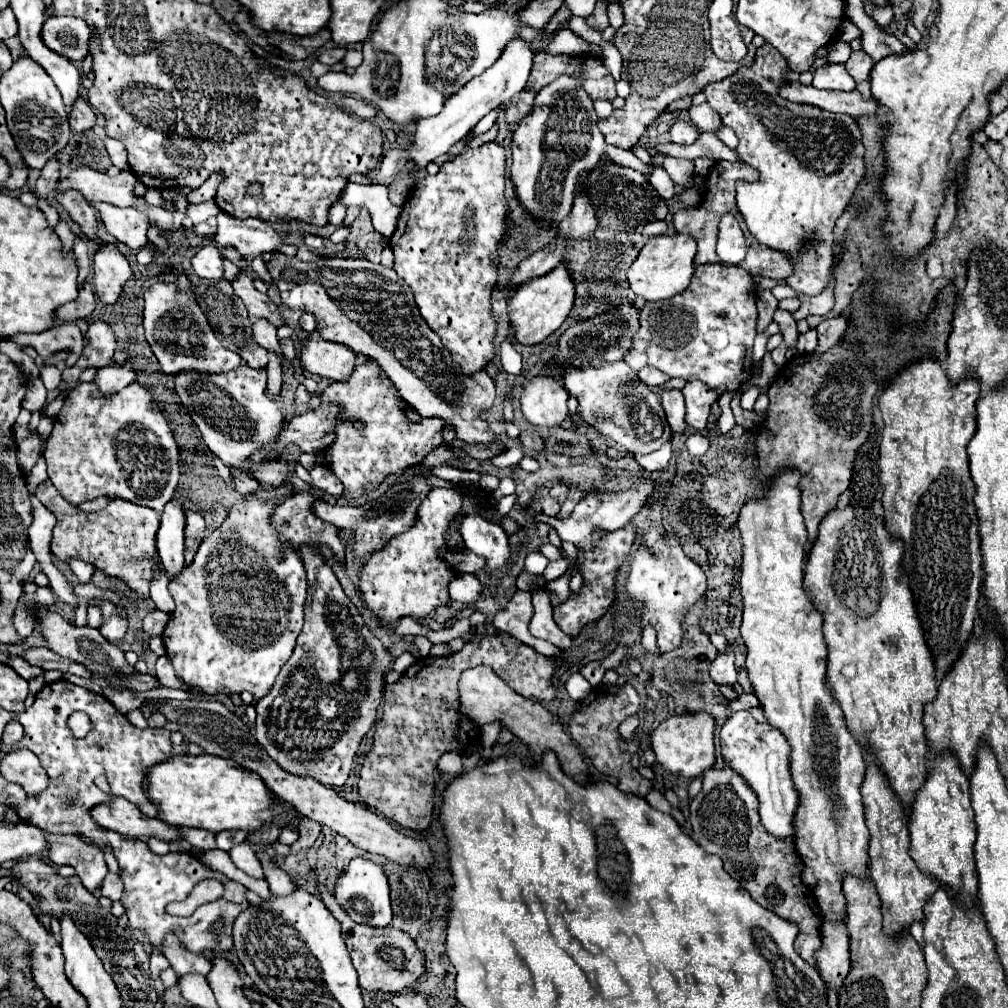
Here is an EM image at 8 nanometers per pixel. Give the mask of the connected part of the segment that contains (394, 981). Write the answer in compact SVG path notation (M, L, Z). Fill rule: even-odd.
M322 888L322 902L332 912L332 916L342 924L342 936L352 956L352 964L358 972L358 982L364 990L382 990L382 992L400 992L414 984L424 972L424 958L414 940L392 926L372 928L368 924L356 924L348 918L348 914L338 906L334 896Z

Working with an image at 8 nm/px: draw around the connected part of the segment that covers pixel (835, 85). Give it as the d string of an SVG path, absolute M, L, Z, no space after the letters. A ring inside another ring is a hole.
M828 64L822 68L816 68L814 72L814 82L812 86L816 88L830 88L830 90L854 90L856 80L846 72L844 64Z

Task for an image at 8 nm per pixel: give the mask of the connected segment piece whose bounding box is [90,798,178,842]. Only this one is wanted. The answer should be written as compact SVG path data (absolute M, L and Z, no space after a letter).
M114 798L112 804L98 804L90 810L92 820L98 822L100 826L120 832L130 838L162 838L162 840L176 840L178 832L172 826L166 826L160 818L148 818L144 816L136 804L124 800L124 798Z

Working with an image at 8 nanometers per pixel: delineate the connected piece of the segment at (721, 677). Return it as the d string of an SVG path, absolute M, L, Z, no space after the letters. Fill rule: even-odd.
M732 650L720 654L712 666L710 666L712 680L720 686L732 686L736 682L736 666L734 666L734 654Z

